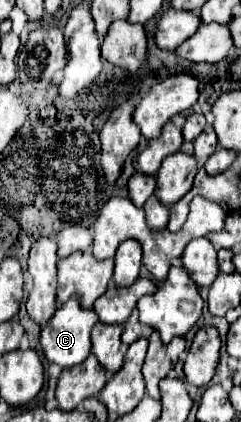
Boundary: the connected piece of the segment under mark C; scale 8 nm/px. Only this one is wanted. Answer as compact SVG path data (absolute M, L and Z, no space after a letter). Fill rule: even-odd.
M78 295L70 297L64 305L60 305L56 309L56 313L48 321L48 325L42 327L40 345L42 345L42 351L44 351L46 359L50 363L60 365L62 369L80 365L90 355L90 347L92 347L92 343L90 343L90 331L92 331L92 327L96 323L98 323L98 315L94 311L90 311L90 309L80 307L80 297Z

